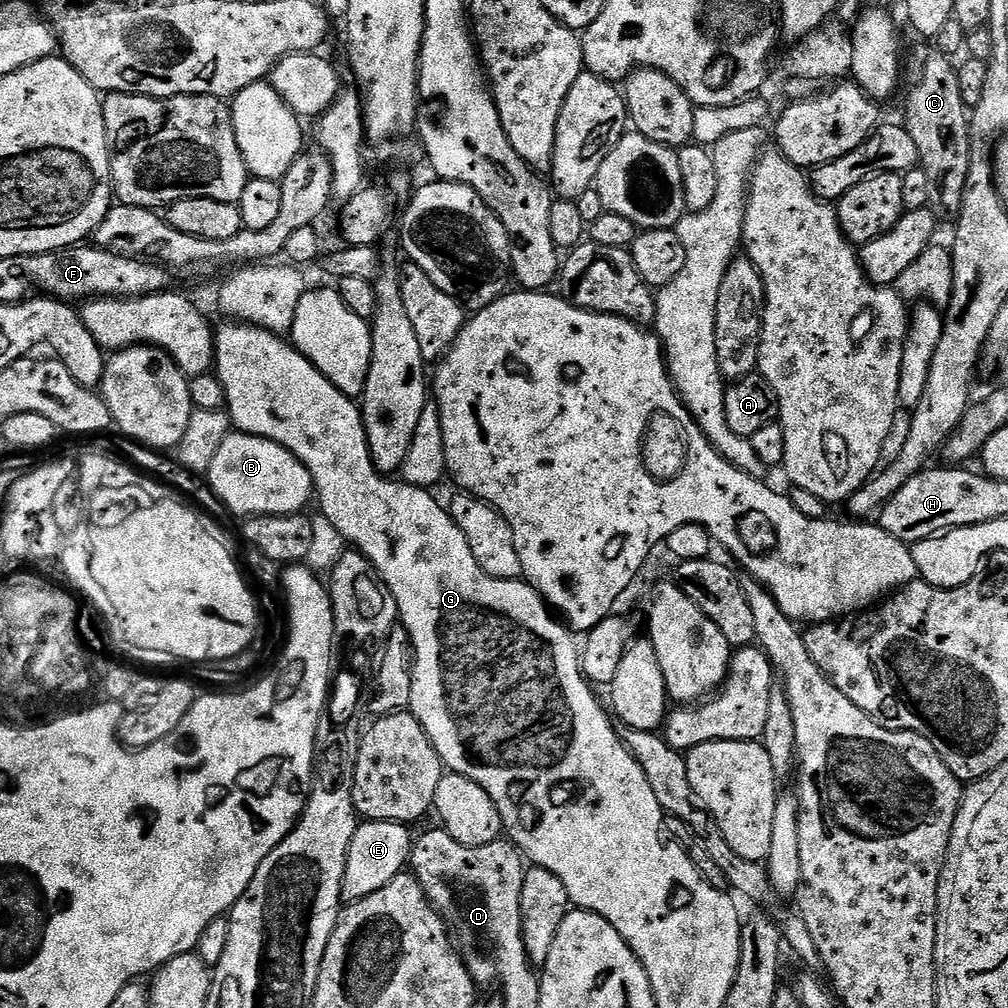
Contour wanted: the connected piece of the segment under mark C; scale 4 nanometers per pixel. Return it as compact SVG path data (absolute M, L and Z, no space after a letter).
M920 42L920 45L913 50L908 56L908 66L906 62L906 88L908 84L908 93L904 96L904 117L902 117L902 123L907 128L910 138L914 138L914 146L918 146L918 154L920 155L919 167L925 168L928 172L928 177L932 180L932 186L934 189L934 200L938 205L941 204L946 211L952 212L951 214L959 213L962 206L962 190L966 184L966 170L970 170L970 130L968 125L970 123L969 109L962 102L962 90L958 90L958 71L954 67L953 61L949 57L943 56L935 46L926 45L927 43Z

